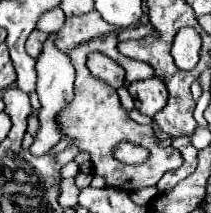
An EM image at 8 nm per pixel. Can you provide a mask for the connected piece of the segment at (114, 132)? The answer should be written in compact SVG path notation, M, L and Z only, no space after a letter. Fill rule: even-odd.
M106 34L106 36L100 36L100 38L94 38L86 44L80 44L78 48L74 48L70 52L70 58L72 58L72 64L76 68L76 86L74 86L74 100L72 104L68 104L64 110L62 110L62 116L60 116L60 126L62 126L62 132L64 136L70 136L74 138L74 146L78 146L80 150L88 150L92 154L92 164L94 164L94 174L98 176L104 176L106 178L106 184L112 186L112 188L120 188L120 190L138 190L138 188L146 188L146 186L156 186L158 180L164 176L164 172L168 170L176 170L182 166L182 156L178 150L174 150L172 146L166 146L166 148L160 148L156 142L158 138L154 136L154 130L152 126L140 126L136 124L134 120L130 120L130 116L126 114L126 110L122 108L120 100L118 100L118 94L114 88L110 88L106 82L94 78L90 74L90 70L86 68L86 56L90 52L104 52L106 56L110 56L112 60L116 60L124 70L126 70L126 80L144 80L144 78L150 78L154 76L154 70L150 66L146 66L144 62L140 60L132 60L132 58L126 58L118 52L118 40L116 40L116 34ZM120 142L132 142L132 144L140 144L144 148L148 148L150 152L150 158L142 164L134 164L134 166L128 166L128 164L122 164L120 160L116 160L112 156L114 152L114 146L120 144Z

